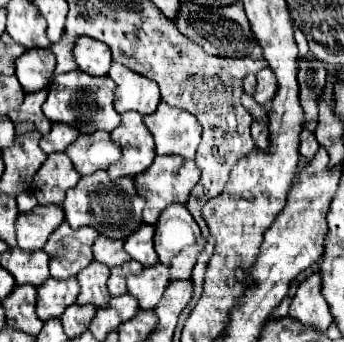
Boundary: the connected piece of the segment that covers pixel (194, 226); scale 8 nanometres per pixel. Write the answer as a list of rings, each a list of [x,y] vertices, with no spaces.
[[[174,203],[162,211],[162,215],[158,217],[158,223],[154,225],[154,249],[160,257],[160,263],[170,269],[170,277],[174,281],[190,279],[190,271],[194,269],[194,263],[204,245],[206,245],[206,239],[202,237],[198,223],[194,221],[194,217],[184,205]]]

